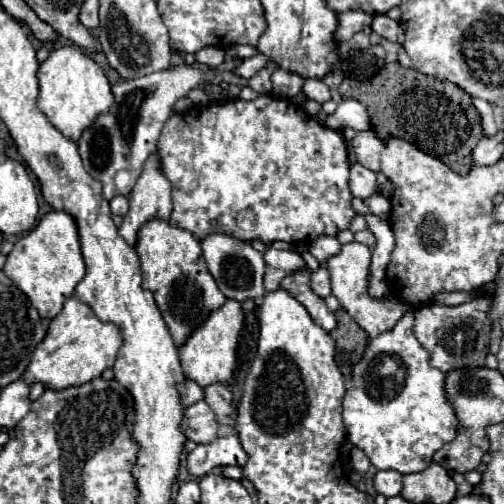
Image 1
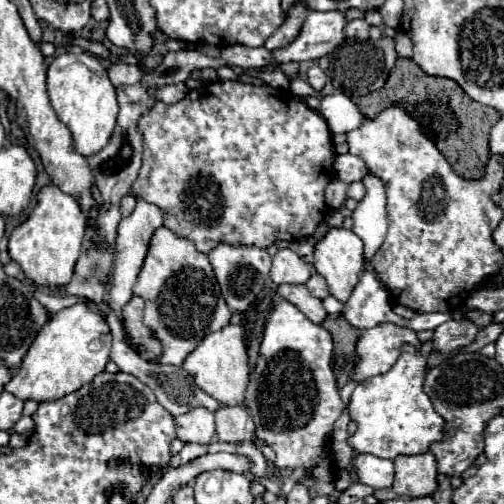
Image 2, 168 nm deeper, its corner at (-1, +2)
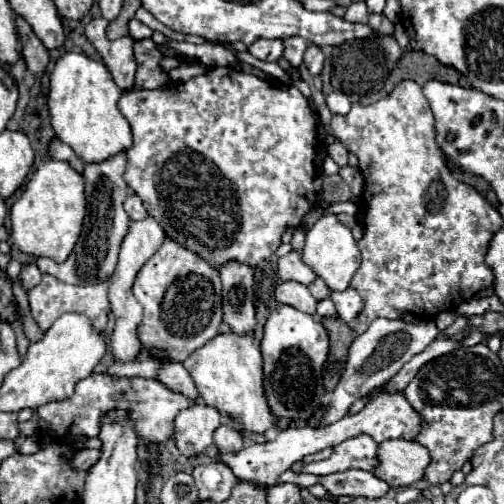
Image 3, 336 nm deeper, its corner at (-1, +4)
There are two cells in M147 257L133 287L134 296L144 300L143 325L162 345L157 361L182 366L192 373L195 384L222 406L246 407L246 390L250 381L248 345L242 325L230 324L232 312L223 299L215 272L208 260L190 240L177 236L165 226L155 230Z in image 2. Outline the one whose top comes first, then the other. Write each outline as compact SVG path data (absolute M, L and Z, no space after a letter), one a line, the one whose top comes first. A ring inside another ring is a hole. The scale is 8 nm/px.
M165 226L155 230L151 243L133 294L144 300L144 327L162 345L157 361L182 366L203 338L230 324L232 312L223 299L208 255L199 252L190 240L177 236Z
M228 324L208 334L183 361L182 368L192 373L195 384L222 406L246 407L246 390L250 381L247 339L242 325Z

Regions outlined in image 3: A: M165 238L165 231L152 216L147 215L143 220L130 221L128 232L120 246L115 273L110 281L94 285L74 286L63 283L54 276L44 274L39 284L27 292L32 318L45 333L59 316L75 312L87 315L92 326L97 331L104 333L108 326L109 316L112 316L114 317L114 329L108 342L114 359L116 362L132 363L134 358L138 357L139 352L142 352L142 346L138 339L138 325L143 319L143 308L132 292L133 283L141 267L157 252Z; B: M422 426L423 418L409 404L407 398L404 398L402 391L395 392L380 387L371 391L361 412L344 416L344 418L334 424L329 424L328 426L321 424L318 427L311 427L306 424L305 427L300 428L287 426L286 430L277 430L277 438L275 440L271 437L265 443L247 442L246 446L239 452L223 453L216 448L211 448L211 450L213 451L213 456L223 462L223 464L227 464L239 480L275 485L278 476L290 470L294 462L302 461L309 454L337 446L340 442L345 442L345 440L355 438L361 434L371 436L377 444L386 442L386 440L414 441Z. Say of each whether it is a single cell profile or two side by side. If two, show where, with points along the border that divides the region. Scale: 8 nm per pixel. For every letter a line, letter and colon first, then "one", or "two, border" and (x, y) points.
A: two, border (110, 281), (107, 286), (107, 299), (111, 315)
B: one

